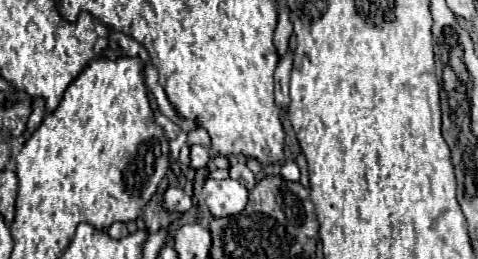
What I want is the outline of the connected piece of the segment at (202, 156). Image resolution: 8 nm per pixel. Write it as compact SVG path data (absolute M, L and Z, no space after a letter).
M193 146L189 158L191 158L193 168L207 168L207 164L211 160L211 152L205 146Z

